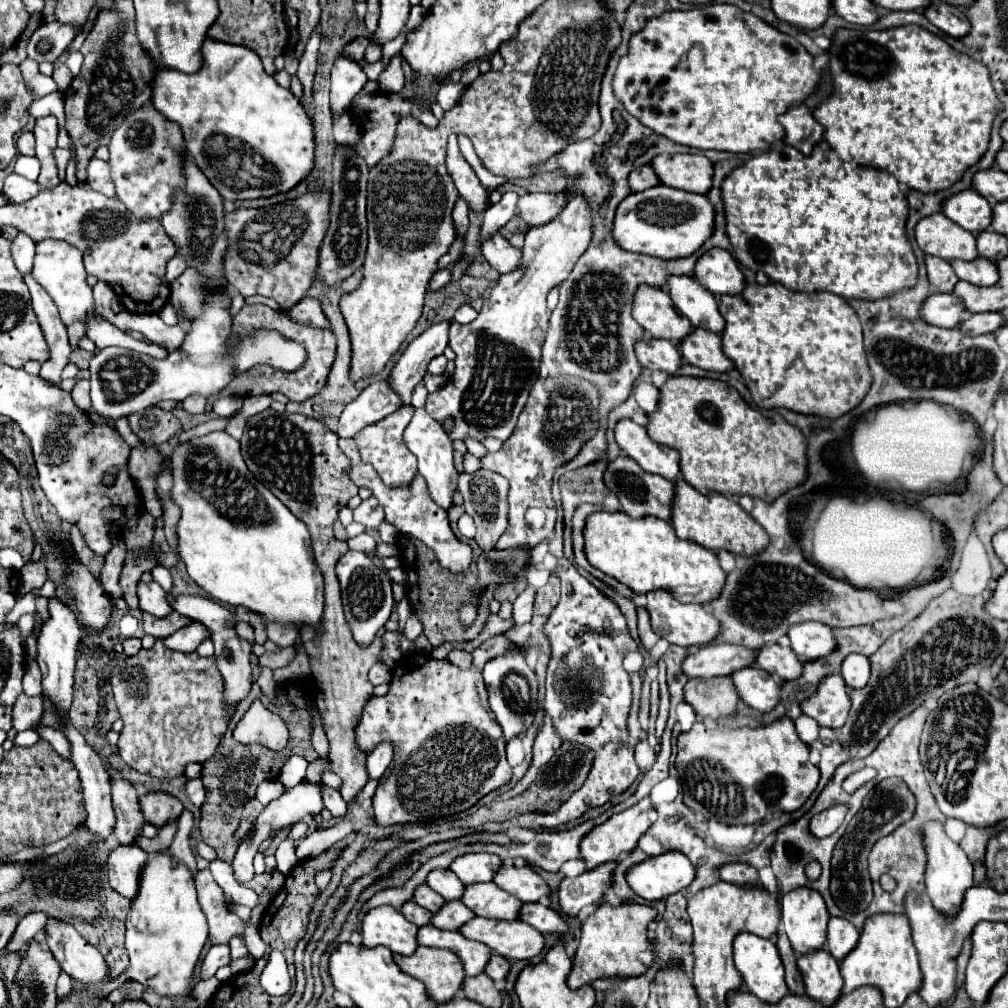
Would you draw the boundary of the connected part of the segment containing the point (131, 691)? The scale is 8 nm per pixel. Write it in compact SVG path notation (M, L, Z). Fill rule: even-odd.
M157 639L151 649L125 657L125 665L117 665L109 681L125 723L117 747L129 767L153 777L177 777L187 763L213 757L233 713L223 703L225 685L215 657L173 651Z

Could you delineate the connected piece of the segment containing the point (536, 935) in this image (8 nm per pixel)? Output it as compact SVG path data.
M473 917L471 921L461 925L459 933L467 939L485 943L493 953L503 955L507 959L531 959L545 945L543 935L519 919L497 921Z

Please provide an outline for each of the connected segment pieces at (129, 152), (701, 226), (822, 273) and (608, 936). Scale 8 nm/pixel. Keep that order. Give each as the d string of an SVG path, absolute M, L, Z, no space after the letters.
M151 103L145 109L135 111L129 115L121 127L113 133L109 141L109 167L111 167L111 179L115 183L117 199L125 203L125 207L135 215L137 219L161 219L163 213L169 213L173 207L173 193L177 189L185 189L185 161L187 161L187 149L183 131L175 121L165 119Z
M655 185L639 193L627 195L613 219L613 241L633 253L659 259L677 259L695 253L713 233L713 207L705 195L677 191L667 185Z
M783 145L781 151L771 149L767 153L751 157L747 163L735 167L721 183L721 199L725 207L725 231L727 237L733 245L735 257L739 263L743 263L751 271L765 271L769 279L783 283L785 287L791 287L793 291L829 291L835 295L841 295L843 299L881 299L887 295L893 295L901 291L903 287L913 287L917 279L917 261L913 255L913 249L907 241L905 235L905 221L907 221L907 203L905 203L905 193L899 187L897 179L887 173L885 169L875 169L875 167L863 167L863 165L853 165L845 163L837 157L835 151L823 151L823 145L815 145L811 155L801 155L795 147Z
M635 901L621 903L617 907L609 903L601 903L595 913L591 913L583 925L581 925L581 941L573 959L571 973L567 977L567 985L571 989L577 989L581 985L591 983L599 977L629 977L629 975L641 975L647 965L643 965L637 957L641 951L647 949L647 923L653 921L657 911L649 905L641 905Z

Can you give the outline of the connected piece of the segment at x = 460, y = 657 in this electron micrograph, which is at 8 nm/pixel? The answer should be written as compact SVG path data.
M451 651L449 653L449 661L453 665L457 665L457 667L467 669L471 665L471 653L467 653L467 651Z

